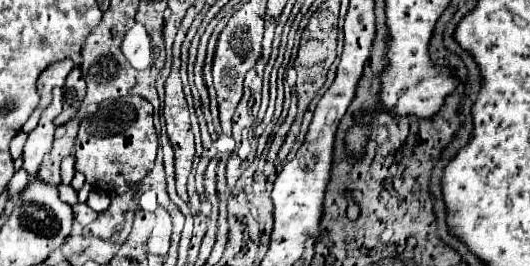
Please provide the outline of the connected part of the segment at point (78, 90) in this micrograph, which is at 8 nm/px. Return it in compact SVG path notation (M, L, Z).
M78 65L70 71L62 91L64 91L64 111L54 119L56 125L64 125L70 119L74 119L74 115L78 113L78 109L86 97L86 83L84 83L82 71Z

